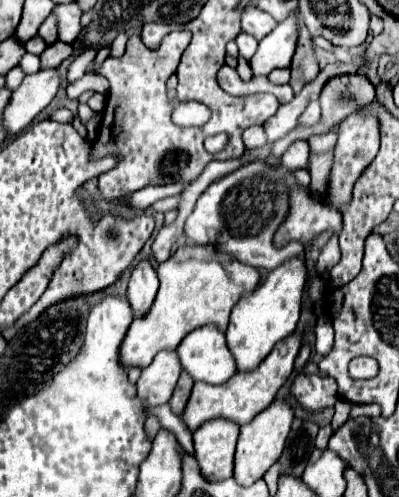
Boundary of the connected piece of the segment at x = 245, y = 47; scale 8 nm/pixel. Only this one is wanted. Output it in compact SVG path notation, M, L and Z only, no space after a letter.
M240 32L238 38L236 38L236 44L238 44L238 48L240 48L240 56L244 56L246 60L250 60L250 58L254 56L254 52L256 52L258 40L256 40L254 36L248 36L248 34Z

